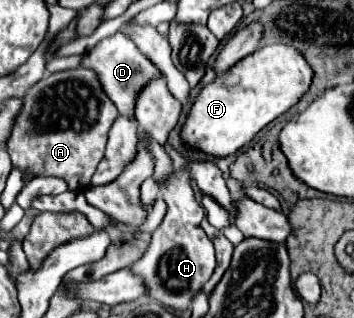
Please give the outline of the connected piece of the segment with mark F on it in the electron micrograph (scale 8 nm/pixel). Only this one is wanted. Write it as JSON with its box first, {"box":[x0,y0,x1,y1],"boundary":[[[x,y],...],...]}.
{"box":[179,45,313,157],"boundary":[[[289,45],[263,47],[201,89],[179,129],[185,147],[209,157],[227,157],[249,143],[267,123],[291,109],[311,85],[313,71],[301,53]]]}

